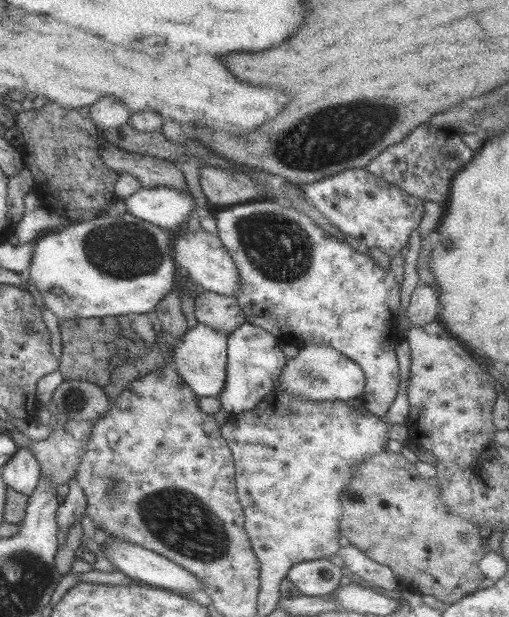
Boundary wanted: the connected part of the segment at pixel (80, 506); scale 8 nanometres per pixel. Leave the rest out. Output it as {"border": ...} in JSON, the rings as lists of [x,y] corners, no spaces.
{"border":[[[76,476],[67,481],[68,492],[55,511],[55,522],[60,530],[67,530],[75,522],[81,521],[87,506],[83,492],[76,482]]]}

